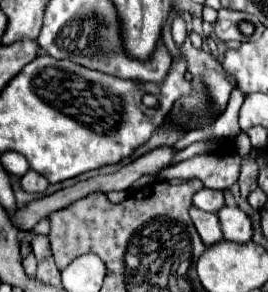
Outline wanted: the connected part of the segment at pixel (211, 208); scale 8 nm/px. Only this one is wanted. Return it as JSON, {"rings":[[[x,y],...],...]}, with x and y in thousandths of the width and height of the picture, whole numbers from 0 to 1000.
{"rings":[[[750,647],[750,654],[728,661],[728,675],[720,675],[720,702],[743,709],[750,723],[810,729],[810,723],[840,702],[832,661],[825,661],[825,654],[795,654],[795,647]]]}

